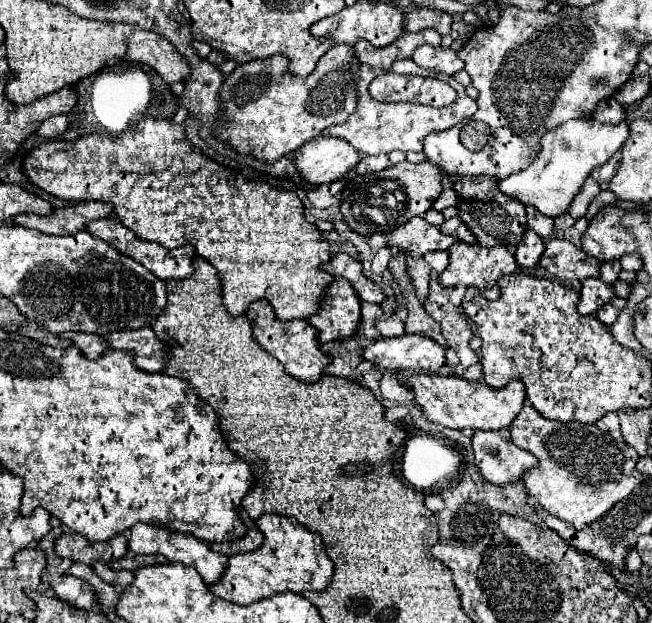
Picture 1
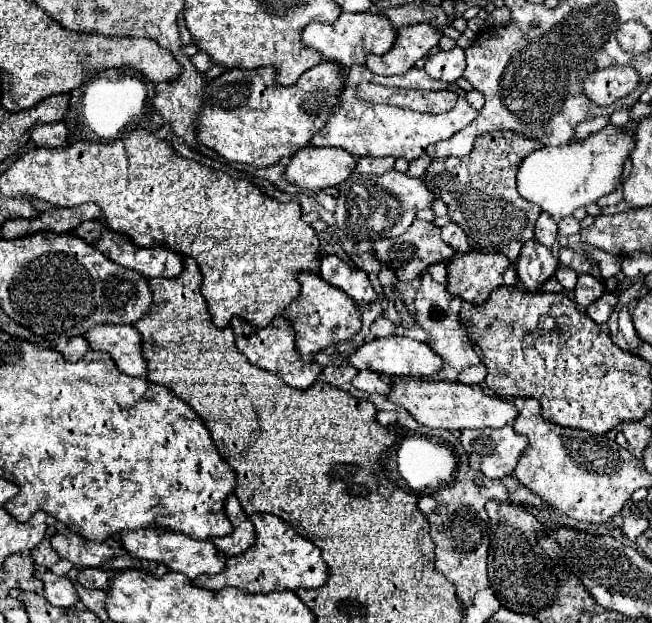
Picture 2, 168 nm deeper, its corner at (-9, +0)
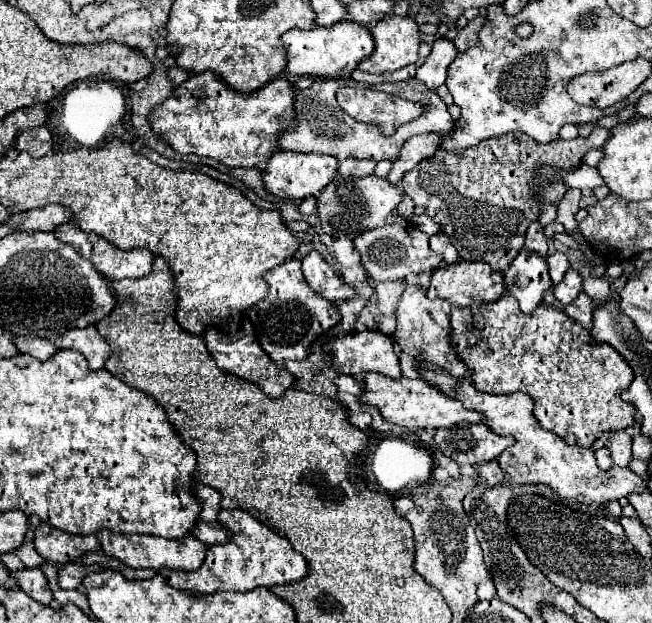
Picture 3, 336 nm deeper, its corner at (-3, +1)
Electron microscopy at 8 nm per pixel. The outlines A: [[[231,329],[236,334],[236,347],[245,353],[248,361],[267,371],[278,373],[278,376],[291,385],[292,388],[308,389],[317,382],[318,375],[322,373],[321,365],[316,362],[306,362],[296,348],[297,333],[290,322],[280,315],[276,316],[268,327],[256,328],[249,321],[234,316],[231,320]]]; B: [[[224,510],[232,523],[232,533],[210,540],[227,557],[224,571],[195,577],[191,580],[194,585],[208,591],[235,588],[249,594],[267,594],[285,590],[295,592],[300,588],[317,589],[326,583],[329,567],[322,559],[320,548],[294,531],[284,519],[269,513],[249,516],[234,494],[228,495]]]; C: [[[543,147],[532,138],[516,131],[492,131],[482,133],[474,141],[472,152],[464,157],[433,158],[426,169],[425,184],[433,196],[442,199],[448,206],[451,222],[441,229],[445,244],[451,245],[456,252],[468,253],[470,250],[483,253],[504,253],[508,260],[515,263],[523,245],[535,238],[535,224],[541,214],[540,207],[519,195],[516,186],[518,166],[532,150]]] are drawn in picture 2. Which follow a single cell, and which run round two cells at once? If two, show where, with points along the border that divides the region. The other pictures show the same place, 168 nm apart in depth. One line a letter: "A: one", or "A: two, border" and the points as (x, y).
A: one
B: two, border (249, 516), (255, 533), (253, 543), (246, 550), (227, 558)
C: two, border (451, 222), (455, 222), (465, 232), (471, 249)

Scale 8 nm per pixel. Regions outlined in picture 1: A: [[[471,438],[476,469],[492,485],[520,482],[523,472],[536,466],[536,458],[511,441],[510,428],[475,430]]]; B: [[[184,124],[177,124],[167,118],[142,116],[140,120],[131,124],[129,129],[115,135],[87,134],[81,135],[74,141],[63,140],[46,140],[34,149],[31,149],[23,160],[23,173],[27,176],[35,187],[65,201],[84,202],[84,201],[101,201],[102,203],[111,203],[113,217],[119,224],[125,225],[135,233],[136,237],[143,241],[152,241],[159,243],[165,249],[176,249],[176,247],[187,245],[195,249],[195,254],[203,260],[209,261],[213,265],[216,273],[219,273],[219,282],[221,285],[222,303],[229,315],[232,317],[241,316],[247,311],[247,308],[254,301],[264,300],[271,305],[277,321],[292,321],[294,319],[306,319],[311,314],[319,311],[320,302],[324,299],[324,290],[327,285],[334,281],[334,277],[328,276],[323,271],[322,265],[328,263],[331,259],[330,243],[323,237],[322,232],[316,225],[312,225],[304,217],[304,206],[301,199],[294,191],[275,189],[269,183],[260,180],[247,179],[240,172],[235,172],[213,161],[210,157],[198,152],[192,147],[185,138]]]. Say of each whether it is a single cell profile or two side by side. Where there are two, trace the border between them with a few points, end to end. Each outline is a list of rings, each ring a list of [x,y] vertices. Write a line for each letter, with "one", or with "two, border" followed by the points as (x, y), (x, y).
A: one
B: one

